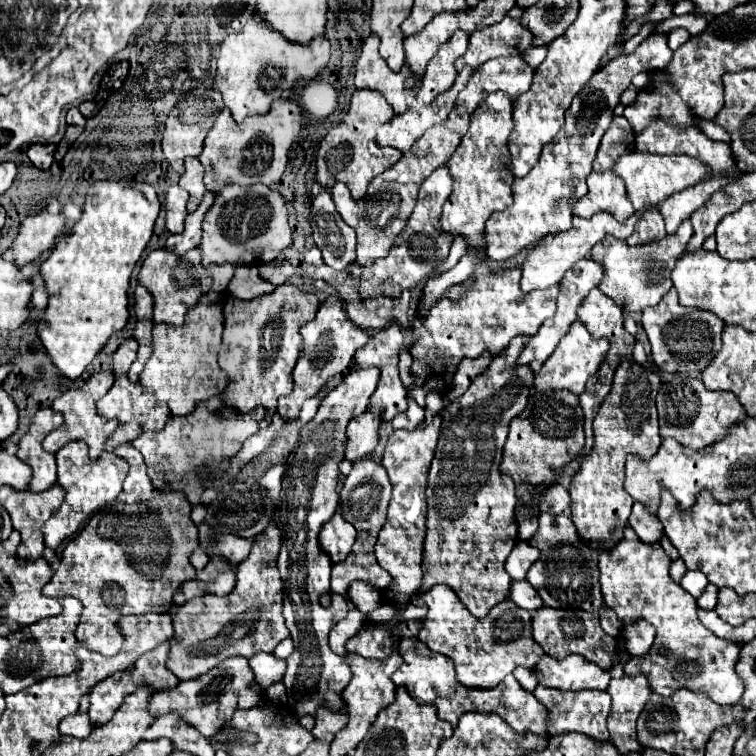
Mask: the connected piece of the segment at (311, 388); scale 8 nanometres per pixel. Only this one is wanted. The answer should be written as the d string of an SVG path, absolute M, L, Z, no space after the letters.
M325 301L315 319L307 325L301 327L301 335L303 335L303 347L301 347L301 357L295 365L295 371L293 371L293 379L295 379L295 387L291 391L291 395L283 397L277 411L281 413L283 419L295 419L299 417L301 413L301 407L307 399L311 399L321 387L323 383L327 383L333 375L337 373L343 373L345 369L349 369L351 365L351 359L355 355L355 351L359 347L363 347L363 343L367 343L367 339L371 337L367 329L355 325L353 321L349 321L345 309L343 309L343 303L341 301Z

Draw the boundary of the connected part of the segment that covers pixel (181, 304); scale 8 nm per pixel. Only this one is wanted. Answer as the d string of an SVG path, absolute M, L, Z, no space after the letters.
M153 249L147 259L141 265L139 271L139 281L141 285L145 285L155 299L155 315L153 321L155 323L171 323L171 325L183 325L185 323L185 315L189 311L189 307L207 291L225 291L227 285L221 285L219 279L205 269L203 265L189 265L187 255L175 255L171 249Z

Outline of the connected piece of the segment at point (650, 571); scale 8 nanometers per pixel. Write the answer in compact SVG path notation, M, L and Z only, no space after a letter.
M627 525L625 527L625 535L623 539L609 551L601 551L599 553L599 567L601 567L601 593L607 607L611 607L619 619L625 625L631 625L639 619L645 619L647 623L651 623L657 629L655 641L651 645L651 651L647 655L641 657L631 657L629 663L625 665L625 675L635 677L641 671L647 675L649 679L649 687L651 691L669 697L671 693L675 693L677 689L691 689L691 691L705 691L709 693L711 699L715 699L719 705L727 705L727 703L737 703L743 695L743 681L737 677L735 673L735 663L739 659L739 651L741 651L741 643L733 643L727 639L717 637L715 633L711 633L709 629L705 629L701 625L701 621L697 619L697 603L695 599L677 583L673 583L671 575L669 575L669 567L671 567L671 559L667 557L667 553L663 551L663 547L659 543L647 545L643 543L635 531Z

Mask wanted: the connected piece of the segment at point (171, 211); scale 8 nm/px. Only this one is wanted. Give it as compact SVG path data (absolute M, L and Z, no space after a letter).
M171 185L167 191L167 229L171 233L183 233L187 219L187 201L189 193L179 185Z

